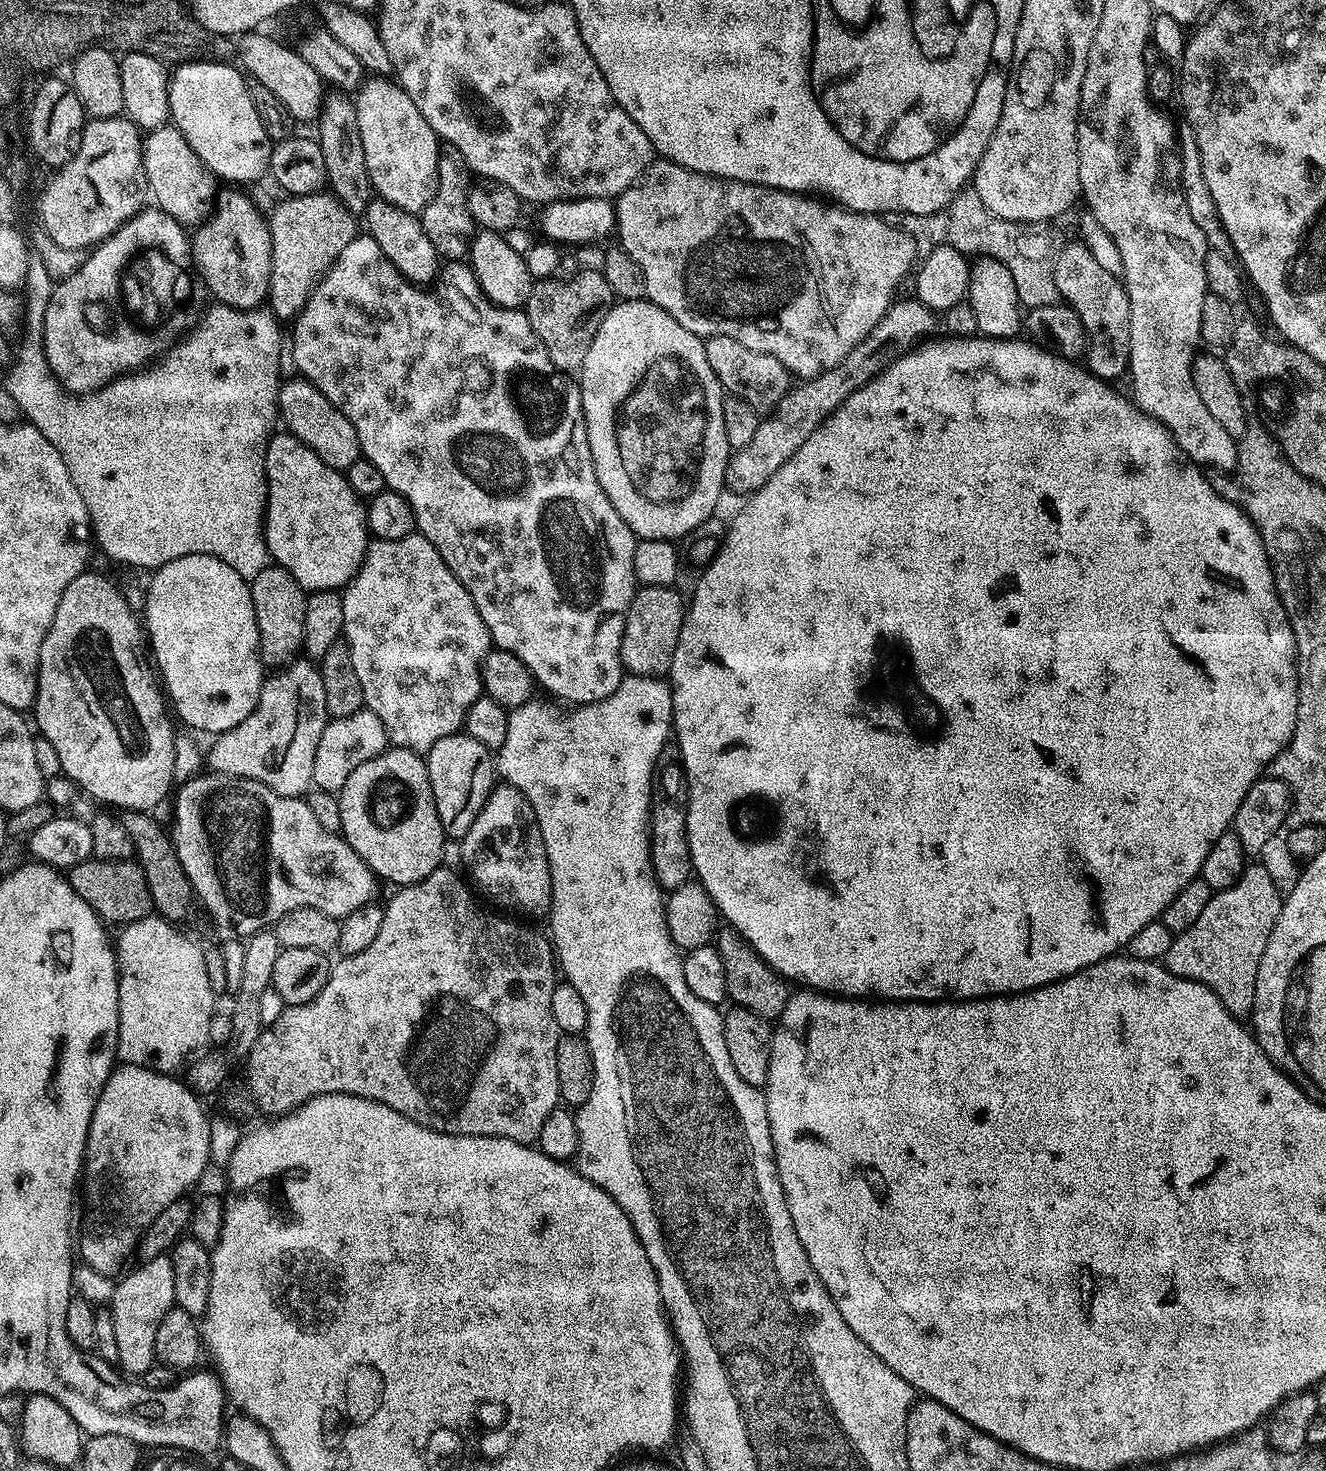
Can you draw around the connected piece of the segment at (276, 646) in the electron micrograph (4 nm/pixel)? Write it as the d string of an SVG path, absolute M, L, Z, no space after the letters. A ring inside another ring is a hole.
M279 566L264 568L262 574L250 581L250 587L254 602L254 618L258 622L260 635L260 663L265 666L283 666L304 646L308 601L306 589L285 568Z

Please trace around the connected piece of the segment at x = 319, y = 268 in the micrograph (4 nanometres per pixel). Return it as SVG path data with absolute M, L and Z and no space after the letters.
M321 190L284 198L272 216L270 212L268 229L272 239L272 273L266 304L277 320L292 322L300 315L324 275L332 269L338 254L342 254L358 235L358 220L340 200Z

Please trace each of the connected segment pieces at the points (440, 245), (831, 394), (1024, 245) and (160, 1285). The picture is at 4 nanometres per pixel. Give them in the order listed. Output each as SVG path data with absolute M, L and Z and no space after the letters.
M441 143L438 158L438 186L434 190L434 198L424 207L422 219L426 238L434 242L436 255L448 262L460 262L467 257L472 237L478 228L468 209L469 183L470 169L462 154L453 144Z
M915 298L897 299L888 307L878 326L874 326L868 337L858 342L858 346L854 346L854 350L850 350L850 354L846 354L846 358L838 362L838 366L805 379L799 383L802 384L799 387L792 386L774 411L761 419L752 441L731 453L724 475L727 491L744 492L743 494L758 491L774 474L774 470L778 470L782 462L789 460L794 450L798 450L798 446L802 446L802 442L806 442L806 438L810 438L810 434L814 434L814 430L818 430L818 426L834 410L838 410L838 406L842 406L846 398L850 398L850 394L866 386L866 382L886 370L900 356L905 356L925 338L931 337L935 328L938 328L938 316L931 308Z
M968 186L957 194L946 207L929 216L903 214L898 226L916 244L921 257L930 254L938 246L954 246L962 255L969 258L987 258L1002 262L1010 274L1014 274L1014 286L1018 286L1018 298L1025 309L1050 306L1060 300L1060 291L1054 282L1052 261L1058 251L1058 243L1052 237L1047 223L1031 224L998 218L978 198L975 187Z
M171 1255L155 1256L153 1260L145 1261L139 1266L141 1268L134 1269L129 1276L121 1275L115 1281L116 1289L112 1292L110 1304L115 1341L118 1342L119 1367L132 1378L143 1377L157 1363L158 1328L162 1326L162 1318L166 1318L176 1302Z

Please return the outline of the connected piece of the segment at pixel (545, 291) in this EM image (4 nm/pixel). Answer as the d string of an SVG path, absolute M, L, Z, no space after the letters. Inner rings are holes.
M600 270L576 272L569 280L558 279L537 279L530 290L526 311L534 334L538 334L542 346L546 346L546 354L550 354L550 362L554 362L559 372L576 374L582 366L582 358L586 358L586 350L590 350L590 342L602 318L606 318L614 303L614 297L610 282L606 282Z

